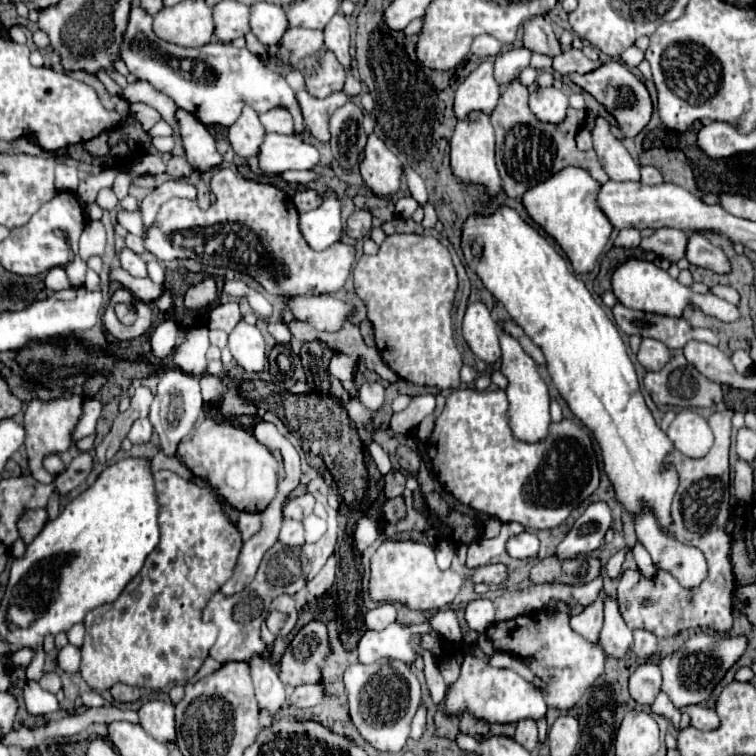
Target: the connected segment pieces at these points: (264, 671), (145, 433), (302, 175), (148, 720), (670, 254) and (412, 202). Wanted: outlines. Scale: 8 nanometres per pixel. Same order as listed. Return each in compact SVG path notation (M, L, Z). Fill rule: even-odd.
M254 655L248 661L248 665L250 665L258 705L260 705L260 709L268 709L270 715L274 717L286 701L286 687L280 681L274 667L270 665L270 661L264 659L262 655Z
M138 419L134 421L130 433L128 433L128 439L132 443L148 443L152 437L152 425L148 419Z
M284 171L282 179L288 181L288 183L302 183L302 185L306 185L310 181L320 179L320 173L316 173L316 171Z
M146 701L138 709L142 727L146 733L150 733L156 741L170 741L176 737L174 727L174 705L166 701Z
M662 229L662 231L654 231L654 235L642 239L640 247L644 251L652 251L658 257L664 257L672 263L676 263L678 259L684 257L684 249L686 249L686 239L688 233L686 231L678 231L678 229Z
M412 195L400 197L400 199L396 201L396 213L398 213L398 217L402 217L402 219L408 219L408 217L416 211L416 207L418 207L418 201L416 201Z

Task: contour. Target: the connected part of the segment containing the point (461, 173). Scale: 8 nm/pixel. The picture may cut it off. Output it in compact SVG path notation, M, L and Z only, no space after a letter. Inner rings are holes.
M472 111L466 119L458 119L452 141L450 141L450 161L454 173L462 181L470 181L474 185L484 185L490 195L494 195L502 181L494 163L494 129L490 123L490 117L482 111Z

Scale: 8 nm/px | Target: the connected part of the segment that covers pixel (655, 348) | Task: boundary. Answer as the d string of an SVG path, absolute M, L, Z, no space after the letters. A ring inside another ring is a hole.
M642 339L638 361L646 371L660 371L670 361L670 349L658 339Z

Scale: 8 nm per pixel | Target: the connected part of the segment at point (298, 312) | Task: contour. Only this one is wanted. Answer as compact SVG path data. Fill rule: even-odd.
M316 295L316 297L290 297L284 301L294 319L306 321L318 331L338 331L346 321L346 313L354 311L350 305L338 301L330 295Z

